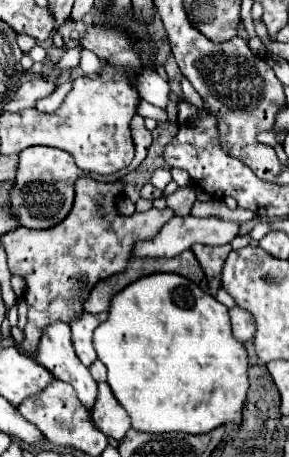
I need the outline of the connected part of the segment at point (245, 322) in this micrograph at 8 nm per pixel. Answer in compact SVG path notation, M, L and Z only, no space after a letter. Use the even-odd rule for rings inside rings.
M239 307L229 309L229 317L231 317L231 325L233 325L233 335L237 337L237 341L241 341L241 343L249 341L255 333L253 317L247 311L239 309Z

